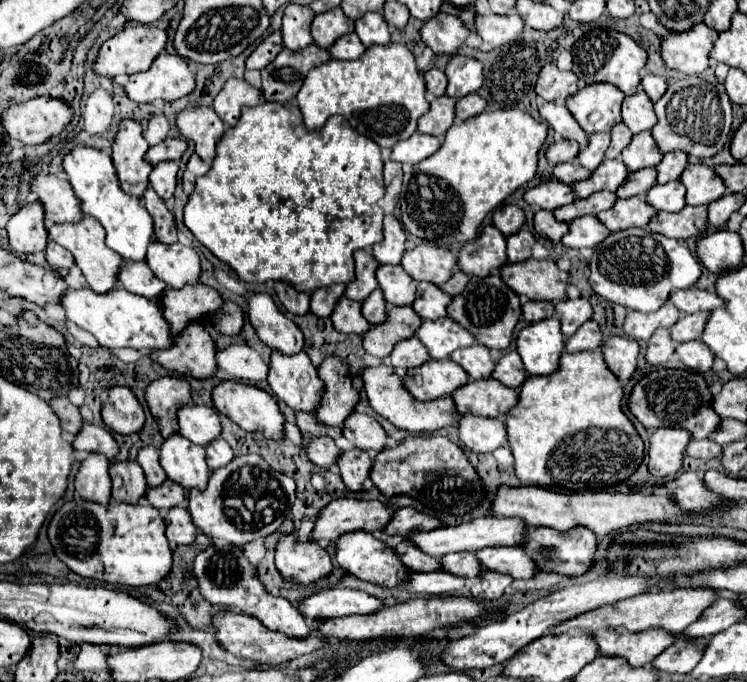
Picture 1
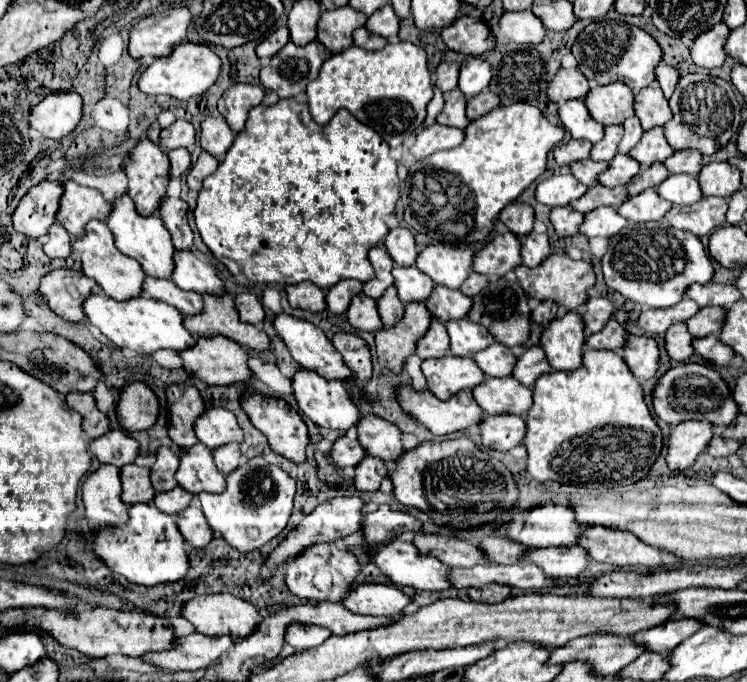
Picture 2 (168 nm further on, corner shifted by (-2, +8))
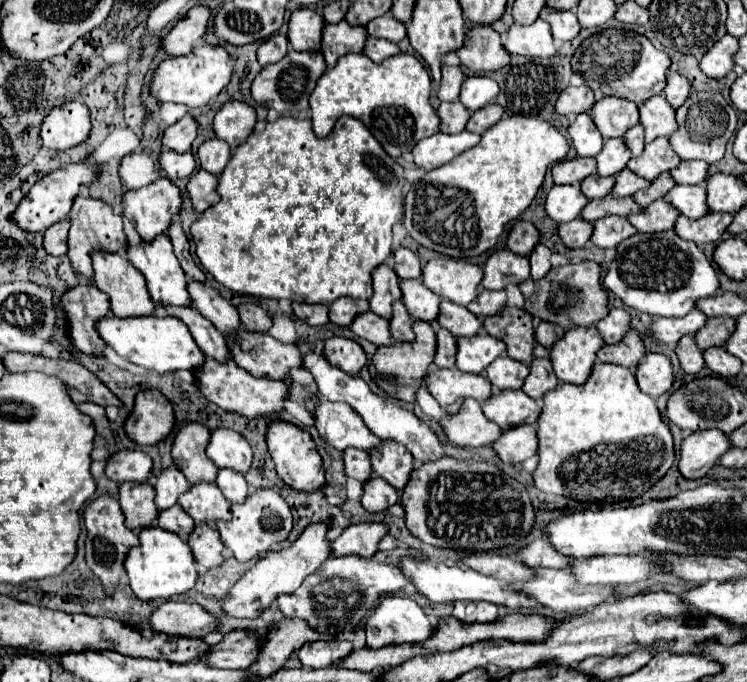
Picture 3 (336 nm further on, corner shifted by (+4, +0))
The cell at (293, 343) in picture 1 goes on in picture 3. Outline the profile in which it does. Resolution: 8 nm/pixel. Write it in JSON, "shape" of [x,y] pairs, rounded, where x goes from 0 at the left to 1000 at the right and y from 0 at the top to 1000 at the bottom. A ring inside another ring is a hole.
{"shape":[[[423,516],[407,519],[404,540],[410,540],[420,551],[428,581],[434,581],[436,587],[450,587],[450,589],[461,589],[461,592],[471,595],[485,610],[487,622],[495,628],[498,636],[541,651],[552,663],[554,674],[560,677],[554,683],[565,683],[562,677],[573,677],[573,674],[584,674],[584,672],[594,669],[586,639],[568,619],[562,619],[549,601],[541,601],[541,598],[522,592],[514,584],[503,581],[482,551],[466,551],[461,543],[439,534],[439,528],[434,528],[434,519],[423,519]]]}

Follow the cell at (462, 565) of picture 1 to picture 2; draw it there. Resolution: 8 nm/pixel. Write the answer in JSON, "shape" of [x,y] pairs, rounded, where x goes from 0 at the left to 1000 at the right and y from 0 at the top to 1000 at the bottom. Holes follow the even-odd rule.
{"shape":[[[672,786],[648,789],[645,804],[651,804],[651,815],[656,815],[661,827],[691,827],[712,806],[710,801],[701,801],[696,795]]]}

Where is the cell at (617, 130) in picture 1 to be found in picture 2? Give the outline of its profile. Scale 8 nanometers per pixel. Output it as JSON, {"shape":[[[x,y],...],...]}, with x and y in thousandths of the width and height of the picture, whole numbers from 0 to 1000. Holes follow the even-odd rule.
{"shape":[[[851,170],[841,173],[841,176],[835,179],[835,202],[833,202],[830,214],[827,214],[827,223],[830,223],[830,226],[841,226],[843,217],[849,217],[849,214],[854,211],[854,205],[859,202],[859,196],[862,196],[862,191],[859,191],[859,185],[857,185],[857,176],[854,176]]]}

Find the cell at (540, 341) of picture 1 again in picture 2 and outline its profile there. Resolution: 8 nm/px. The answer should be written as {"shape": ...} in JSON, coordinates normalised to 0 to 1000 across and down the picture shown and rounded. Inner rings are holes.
{"shape":[[[760,457],[728,481],[723,507],[742,543],[768,543],[779,540],[779,510],[784,496],[787,490],[779,463],[774,457]]]}

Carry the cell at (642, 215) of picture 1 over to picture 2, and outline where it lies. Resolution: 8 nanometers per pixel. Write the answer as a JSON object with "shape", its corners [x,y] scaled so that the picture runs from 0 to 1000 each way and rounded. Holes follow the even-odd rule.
{"shape":[[[870,276],[849,290],[843,290],[838,299],[827,305],[830,317],[846,326],[870,326],[870,323],[886,323],[892,311],[900,305],[900,299],[881,287],[878,276]]]}

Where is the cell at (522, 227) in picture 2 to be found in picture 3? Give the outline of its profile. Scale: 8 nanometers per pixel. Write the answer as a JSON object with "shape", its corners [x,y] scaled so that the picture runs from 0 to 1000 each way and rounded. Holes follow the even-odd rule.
{"shape":[[[693,323],[685,337],[680,340],[680,364],[691,372],[699,372],[699,375],[710,375],[712,364],[720,358],[723,346],[720,346],[720,337],[712,326],[699,326]]]}

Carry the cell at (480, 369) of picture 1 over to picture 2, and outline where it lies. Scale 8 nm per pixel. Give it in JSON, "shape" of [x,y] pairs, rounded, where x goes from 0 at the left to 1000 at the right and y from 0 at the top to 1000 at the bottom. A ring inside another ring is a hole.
{"shape":[[[661,501],[656,510],[640,516],[640,522],[635,522],[635,528],[648,543],[651,551],[661,551],[661,554],[683,551],[693,531],[693,525],[685,519],[685,513],[669,501]]]}

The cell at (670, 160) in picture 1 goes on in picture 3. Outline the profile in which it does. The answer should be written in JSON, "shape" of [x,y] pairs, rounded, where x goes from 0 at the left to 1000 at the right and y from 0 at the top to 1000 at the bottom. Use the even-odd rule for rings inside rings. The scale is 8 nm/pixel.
{"shape":[[[913,235],[908,246],[897,249],[905,270],[940,270],[948,258],[948,240],[942,235]]]}

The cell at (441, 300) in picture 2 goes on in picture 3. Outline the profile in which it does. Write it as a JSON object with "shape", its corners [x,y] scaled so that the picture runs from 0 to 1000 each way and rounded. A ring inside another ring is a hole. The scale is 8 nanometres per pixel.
{"shape":[[[600,440],[589,443],[589,460],[584,472],[602,484],[608,493],[635,493],[645,484],[645,472],[640,463],[627,457],[627,452],[616,446],[605,446]]]}

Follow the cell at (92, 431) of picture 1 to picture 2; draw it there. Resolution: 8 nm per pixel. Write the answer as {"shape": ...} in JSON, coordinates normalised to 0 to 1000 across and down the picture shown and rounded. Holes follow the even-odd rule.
{"shape":[[[147,630],[137,645],[126,645],[120,657],[137,680],[153,680],[155,686],[177,680],[187,666],[187,651],[166,630]]]}

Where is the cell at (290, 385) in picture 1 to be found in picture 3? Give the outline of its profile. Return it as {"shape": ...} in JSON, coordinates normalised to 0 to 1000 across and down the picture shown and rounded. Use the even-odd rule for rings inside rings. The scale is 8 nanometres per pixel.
{"shape":[[[426,587],[420,601],[420,628],[450,660],[461,660],[469,654],[498,660],[509,651],[509,642],[490,628],[482,610],[477,610],[477,604],[466,598],[466,592],[455,589]]]}

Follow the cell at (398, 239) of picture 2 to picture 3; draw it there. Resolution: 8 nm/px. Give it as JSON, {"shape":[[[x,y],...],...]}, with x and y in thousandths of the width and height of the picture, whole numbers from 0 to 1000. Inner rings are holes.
{"shape":[[[535,361],[535,364],[530,364],[525,370],[525,375],[527,375],[527,384],[530,384],[527,387],[527,399],[535,408],[562,408],[562,402],[565,402],[565,396],[560,396],[562,381],[552,367]]]}

